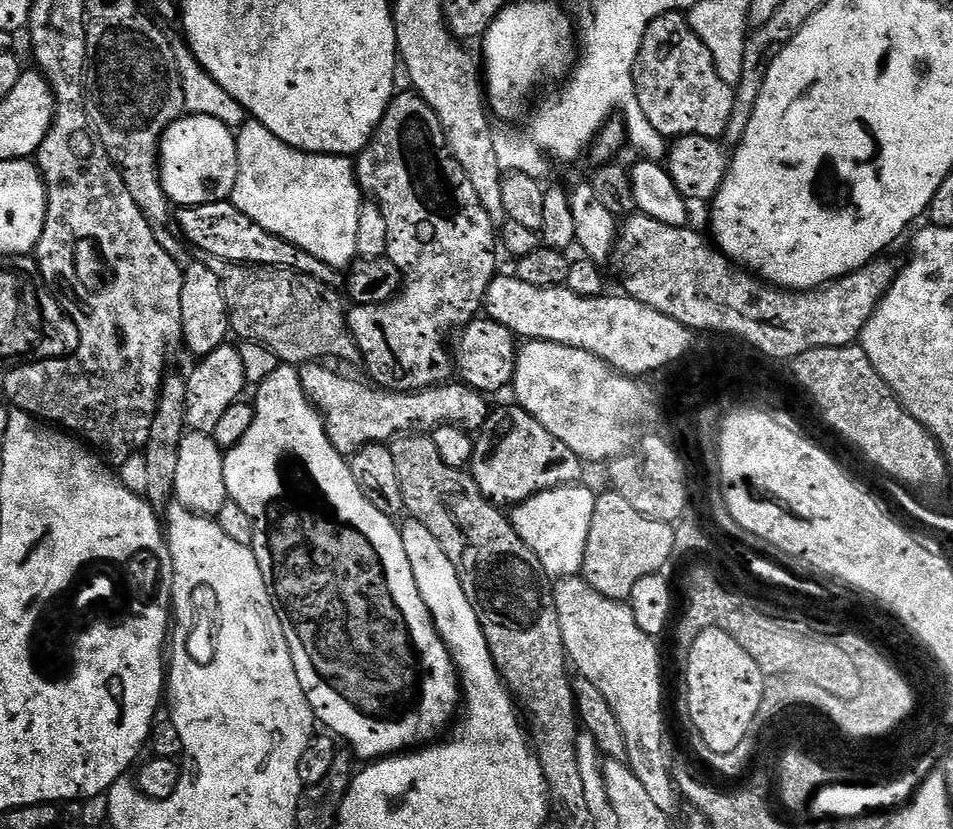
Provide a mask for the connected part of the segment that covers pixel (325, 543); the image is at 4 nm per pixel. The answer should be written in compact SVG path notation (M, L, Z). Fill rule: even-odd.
M281 363L281 366L278 370L274 370L274 374L270 374L270 378L266 378L263 382L259 385L260 393L257 394L256 400L254 399L254 407L256 409L256 417L254 418L254 422L250 426L250 430L244 435L241 440L238 441L237 444L233 446L233 448L227 453L226 456L226 463L228 466L228 486L229 489L235 490L236 488L238 491L241 492L242 495L245 496L248 500L253 500L254 503L257 504L258 507L264 508L264 512L268 515L268 522L266 520L267 527L272 527L272 533L267 533L266 540L268 538L268 544L272 547L272 568L276 571L276 580L274 576L274 592L275 595L278 597L279 603L282 605L283 611L286 613L287 619L290 621L290 628L291 631L295 632L297 640L300 642L300 647L302 649L303 655L308 655L308 660L312 663L312 668L316 671L316 676L320 681L317 682L316 685L311 685L310 688L310 696L311 699L314 701L315 709L318 711L319 719L321 723L324 724L329 733L333 737L339 738L341 741L342 739L345 740L346 743L354 746L362 755L365 756L365 761L368 762L375 762L385 756L394 756L397 754L403 754L409 750L415 750L421 746L427 746L433 742L439 741L441 739L440 736L443 734L444 731L448 728L448 723L451 722L452 719L456 716L456 707L461 707L462 704L462 680L456 677L458 675L458 664L457 661L454 659L454 653L452 649L449 647L447 640L441 635L440 629L436 626L436 621L432 618L432 612L428 609L428 604L424 601L424 593L420 586L420 581L416 578L416 569L412 567L412 558L410 555L410 550L407 546L404 545L404 533L398 527L396 528L396 524L391 515L369 493L366 491L359 475L354 471L353 465L351 463L348 464L344 461L345 453L341 451L341 449L337 448L335 444L332 443L332 437L330 435L329 429L326 427L326 420L325 417L322 415L321 409L317 407L314 403L309 391L304 386L304 379L301 378L299 371L293 365Z

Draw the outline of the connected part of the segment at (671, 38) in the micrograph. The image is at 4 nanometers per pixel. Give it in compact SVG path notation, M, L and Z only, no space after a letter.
M664 12L648 25L638 65L638 88L649 123L661 137L723 137L734 123L736 91L718 74L714 58L684 12Z

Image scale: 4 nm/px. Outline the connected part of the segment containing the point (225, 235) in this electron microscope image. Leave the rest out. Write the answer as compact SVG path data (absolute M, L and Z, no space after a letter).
M216 200L213 204L197 204L183 209L184 221L180 228L184 236L196 248L213 252L218 259L228 264L245 266L270 266L271 268L292 268L303 272L305 276L317 276L323 284L333 286L341 283L342 276L337 269L319 260L306 250L291 244L281 236L275 236L258 224L254 218L247 216L236 204L228 200Z

